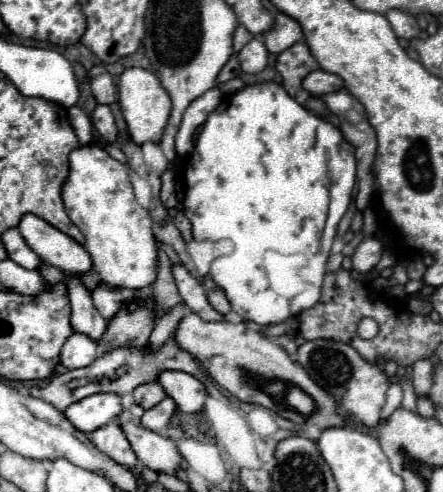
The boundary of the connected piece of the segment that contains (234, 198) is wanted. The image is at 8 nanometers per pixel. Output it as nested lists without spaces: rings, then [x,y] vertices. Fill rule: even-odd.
[[[262,82],[262,84],[252,84],[246,86],[240,92],[234,92],[228,96],[220,106],[208,116],[208,120],[202,126],[202,132],[198,134],[194,152],[184,164],[184,180],[186,180],[186,198],[184,198],[184,214],[192,222],[192,234],[196,236],[210,236],[212,240],[222,240],[228,238],[234,242],[234,252],[224,258],[216,258],[210,266],[210,276],[212,280],[226,292],[226,298],[232,304],[232,310],[242,316],[246,322],[256,322],[260,326],[270,326],[270,324],[280,324],[286,322],[290,316],[300,314],[306,308],[312,308],[320,300],[322,293],[322,283],[326,274],[325,266],[333,244],[332,238],[336,234],[338,222],[344,216],[350,198],[352,198],[352,188],[356,182],[356,160],[354,160],[354,148],[342,138],[340,130],[334,128],[330,122],[324,118],[318,118],[310,110],[306,110],[302,104],[298,104],[294,98],[286,94],[286,90],[276,84],[276,82]]]

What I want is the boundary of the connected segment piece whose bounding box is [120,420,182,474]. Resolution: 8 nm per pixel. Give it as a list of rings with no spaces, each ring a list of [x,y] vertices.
[[[132,420],[122,422],[120,428],[126,434],[138,460],[142,464],[146,464],[148,468],[152,468],[156,472],[174,474],[174,470],[178,470],[182,466],[182,456],[170,438],[160,436]]]

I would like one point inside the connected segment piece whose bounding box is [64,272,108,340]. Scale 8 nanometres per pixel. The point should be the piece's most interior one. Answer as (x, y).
(85, 319)

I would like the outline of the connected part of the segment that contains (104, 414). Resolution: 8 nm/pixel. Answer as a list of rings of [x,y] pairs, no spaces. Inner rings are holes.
[[[92,394],[64,410],[64,416],[80,432],[94,432],[122,412],[120,396],[112,394]]]

